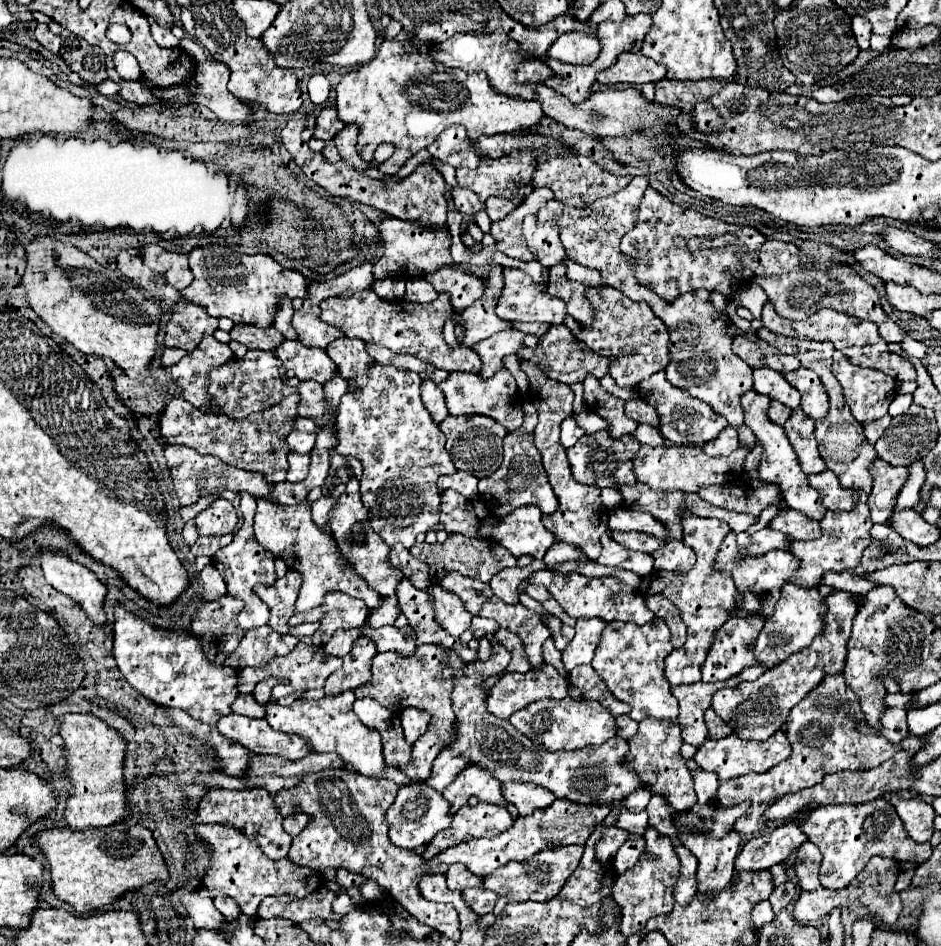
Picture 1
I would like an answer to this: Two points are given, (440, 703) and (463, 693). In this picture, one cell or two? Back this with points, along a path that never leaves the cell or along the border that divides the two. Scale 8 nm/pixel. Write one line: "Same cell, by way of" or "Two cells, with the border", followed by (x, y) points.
Two cells, with the border (449, 742), (453, 735), (452, 725), (453, 720), (455, 720), (451, 700), (451, 694), (453, 691), (452, 677), (454, 669), (462, 665), (463, 663)

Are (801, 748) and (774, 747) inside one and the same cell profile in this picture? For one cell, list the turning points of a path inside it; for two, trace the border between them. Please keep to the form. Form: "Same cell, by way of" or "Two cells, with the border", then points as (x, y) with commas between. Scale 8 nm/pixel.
Two cells, with the border (719, 782), (727, 781), (740, 775), (747, 775), (748, 773), (763, 773), (775, 767), (778, 763), (785, 761), (791, 755), (791, 743), (784, 728)

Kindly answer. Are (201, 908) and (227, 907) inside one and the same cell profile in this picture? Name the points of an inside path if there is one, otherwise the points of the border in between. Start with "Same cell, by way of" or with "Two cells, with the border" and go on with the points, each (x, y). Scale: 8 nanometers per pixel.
Two cells, with the border (213, 898), (216, 909), (227, 920)

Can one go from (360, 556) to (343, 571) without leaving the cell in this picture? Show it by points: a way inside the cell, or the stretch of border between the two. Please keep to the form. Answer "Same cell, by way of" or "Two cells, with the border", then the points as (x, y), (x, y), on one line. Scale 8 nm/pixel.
Two cells, with the border (331, 532), (336, 538), (340, 553), (355, 566), (357, 574), (360, 574), (370, 584), (370, 587), (384, 598), (384, 602), (380, 607), (372, 610)

